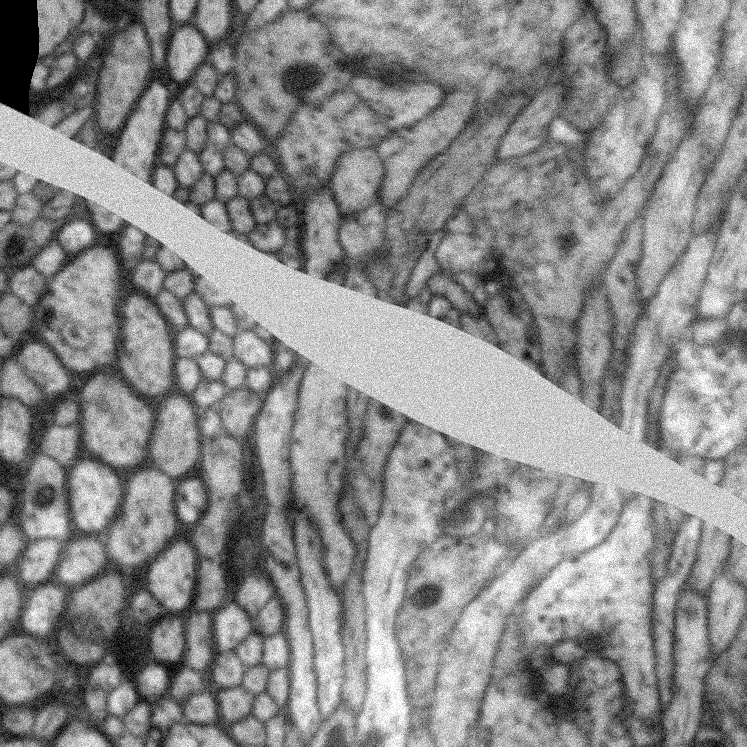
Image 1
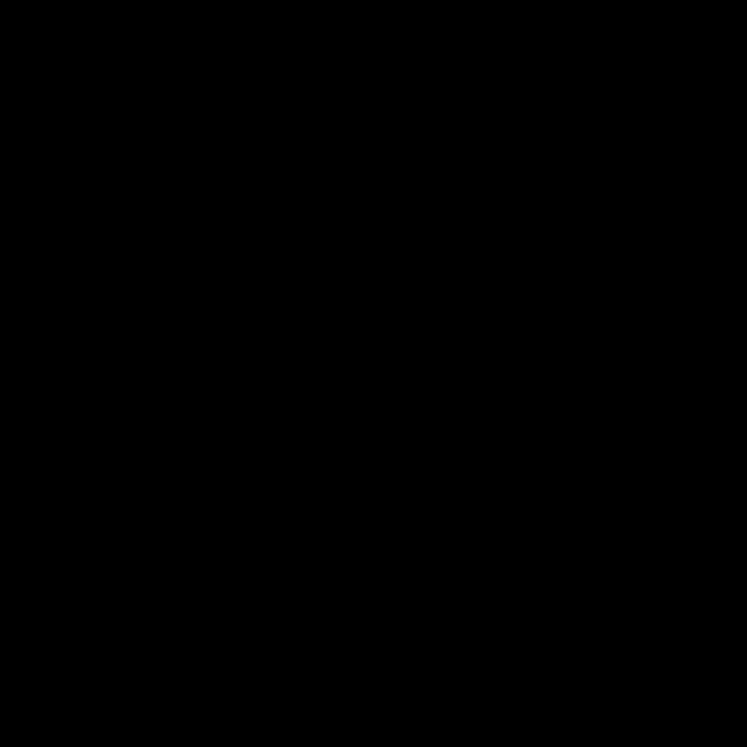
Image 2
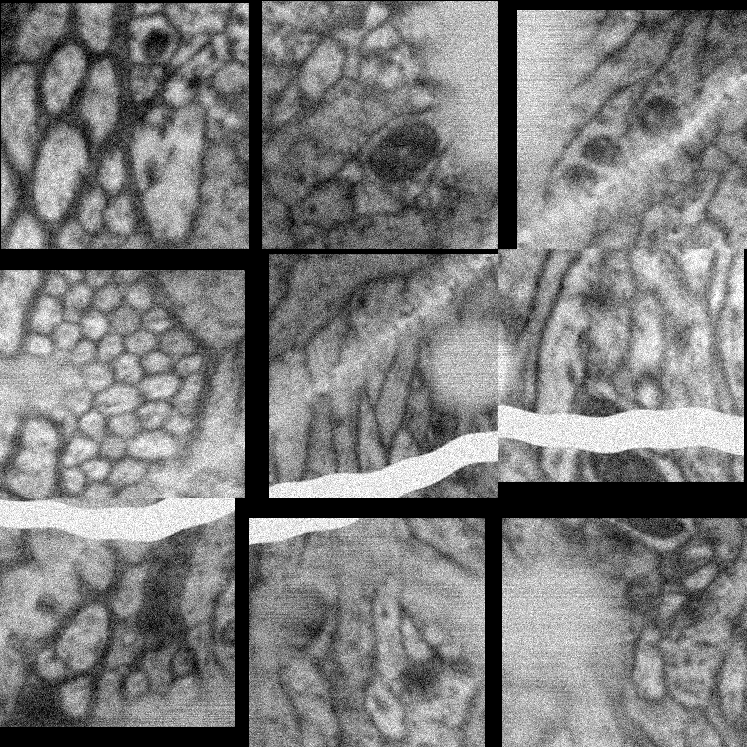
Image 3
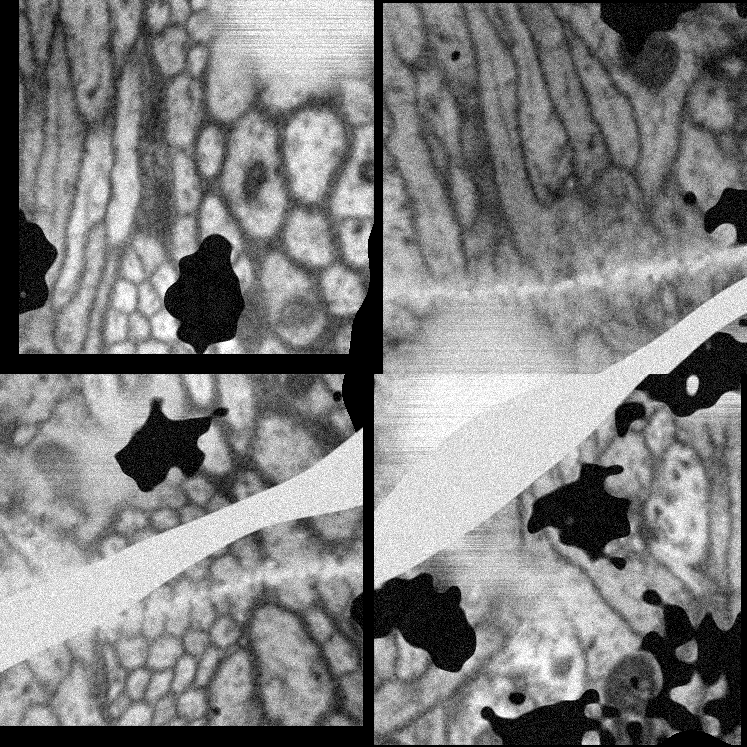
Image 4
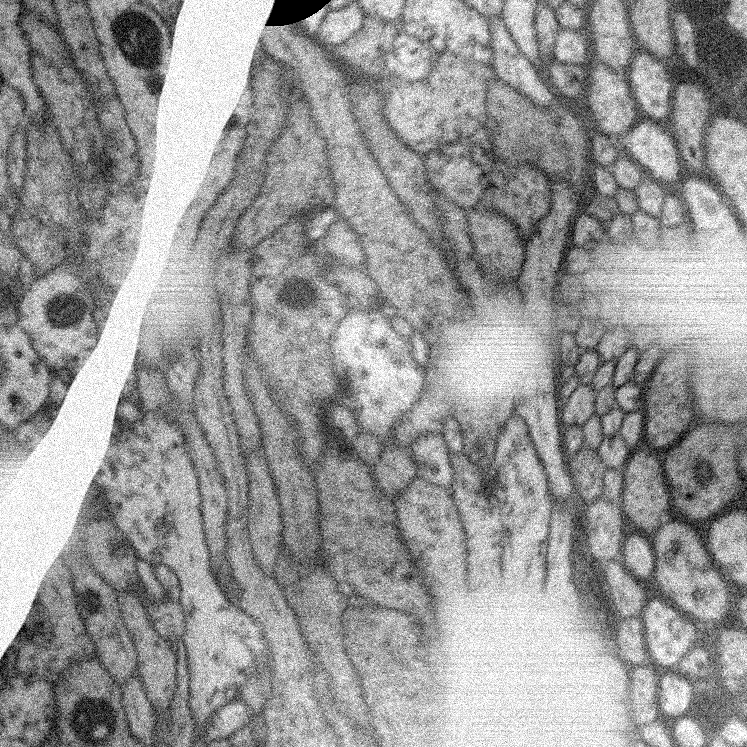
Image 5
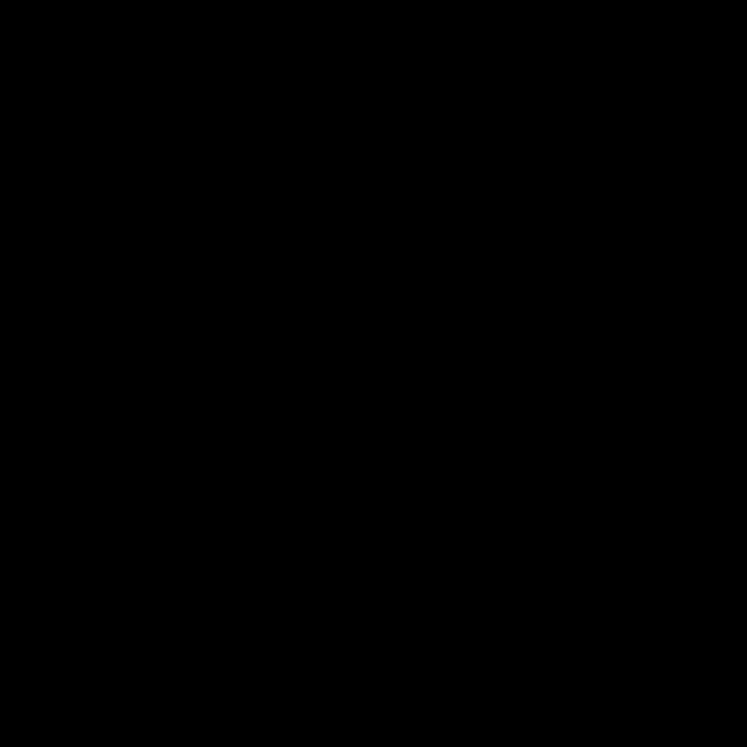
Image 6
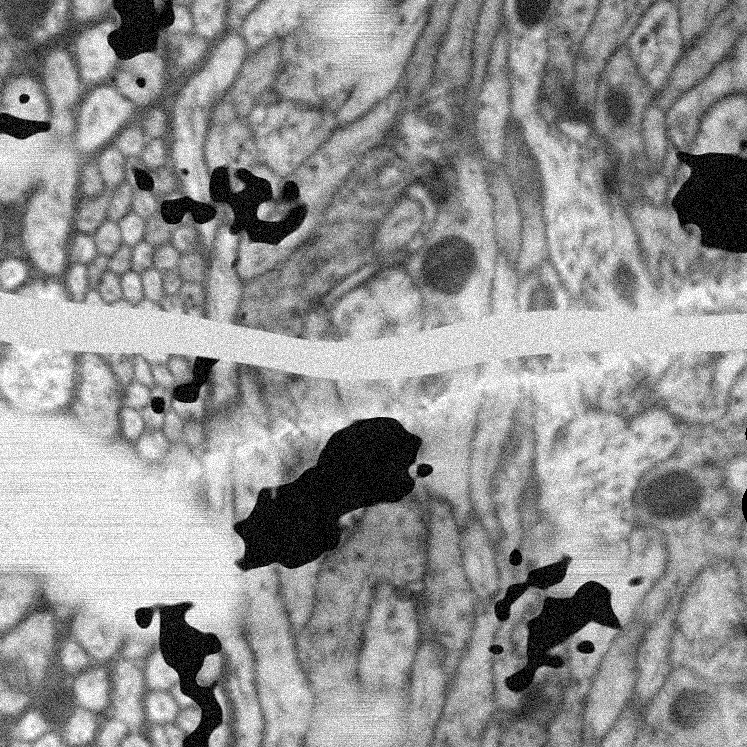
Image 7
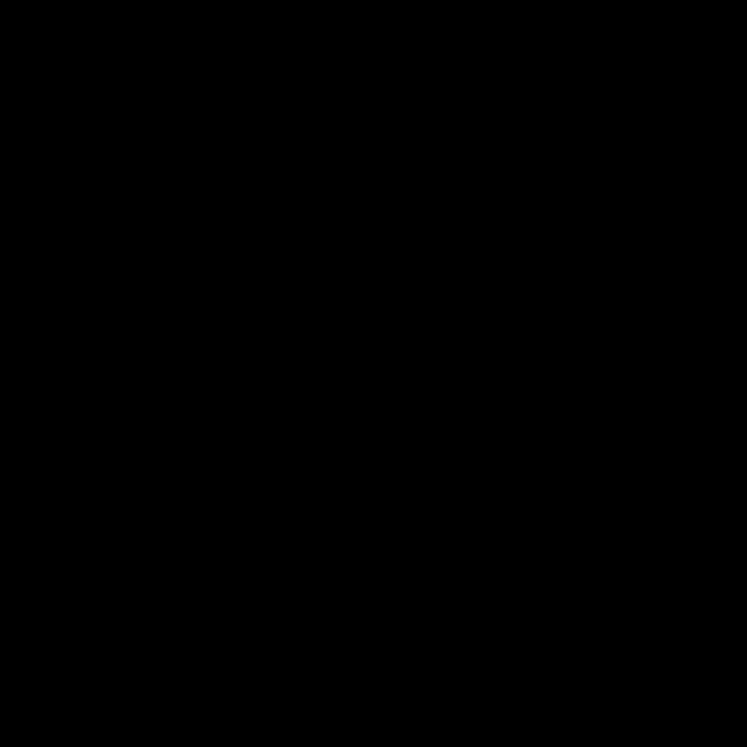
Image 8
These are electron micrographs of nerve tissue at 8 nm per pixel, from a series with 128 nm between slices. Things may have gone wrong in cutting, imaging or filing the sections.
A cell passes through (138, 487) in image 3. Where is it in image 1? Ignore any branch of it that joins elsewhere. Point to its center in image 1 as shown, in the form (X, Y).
(238, 410)

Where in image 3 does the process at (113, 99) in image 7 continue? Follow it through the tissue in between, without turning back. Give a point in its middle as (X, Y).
(62, 164)

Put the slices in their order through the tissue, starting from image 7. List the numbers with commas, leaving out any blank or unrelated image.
7, 5, 1, 4, 3

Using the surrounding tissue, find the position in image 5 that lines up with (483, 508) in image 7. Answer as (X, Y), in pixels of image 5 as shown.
(251, 499)

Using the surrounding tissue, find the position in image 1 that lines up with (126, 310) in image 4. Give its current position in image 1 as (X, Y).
(265, 667)

